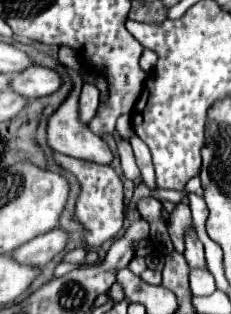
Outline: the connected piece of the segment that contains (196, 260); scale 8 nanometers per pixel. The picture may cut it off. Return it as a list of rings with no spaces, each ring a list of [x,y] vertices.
[[[194,227],[188,229],[188,233],[186,233],[184,259],[186,259],[186,263],[188,263],[190,269],[208,269],[208,267],[206,267],[206,257],[204,257],[204,245],[202,245],[200,239],[196,237]]]

